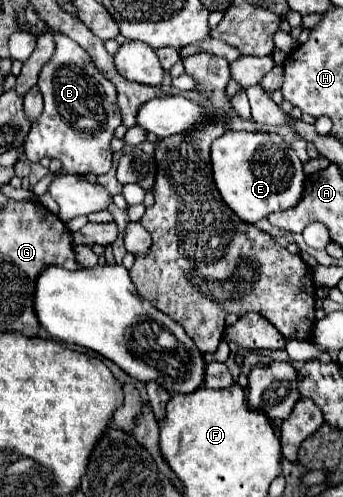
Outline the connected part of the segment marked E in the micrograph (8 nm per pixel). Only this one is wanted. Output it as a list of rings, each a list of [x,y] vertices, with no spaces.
[[[228,130],[212,144],[212,176],[222,200],[244,222],[258,222],[270,212],[288,210],[304,192],[302,162],[296,152],[272,132],[234,132]]]

